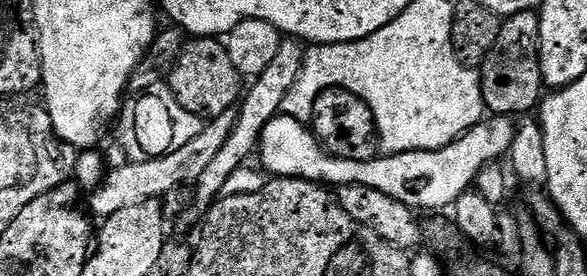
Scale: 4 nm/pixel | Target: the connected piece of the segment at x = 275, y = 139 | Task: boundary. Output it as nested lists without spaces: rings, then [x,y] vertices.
[[[279,115],[277,117],[273,117],[272,120],[270,120],[269,123],[264,127],[264,131],[262,132],[262,139],[260,142],[260,157],[262,153],[263,166],[261,165],[261,168],[265,170],[267,174],[273,175],[274,177],[302,177],[306,181],[316,181],[327,187],[337,187],[340,185],[359,185],[360,187],[372,187],[376,191],[384,191],[384,195],[392,195],[392,199],[396,199],[400,203],[404,203],[409,209],[415,211],[421,211],[421,209],[434,209],[430,211],[442,211],[445,210],[442,209],[445,207],[445,205],[447,205],[447,207],[453,206],[455,201],[460,199],[462,193],[469,190],[471,186],[477,182],[478,176],[480,175],[480,171],[483,169],[483,167],[491,164],[491,162],[495,160],[494,137],[503,137],[503,139],[509,139],[514,136],[516,125],[515,122],[511,120],[511,118],[494,115],[489,119],[483,119],[479,121],[478,124],[473,125],[463,137],[459,137],[458,140],[453,141],[448,147],[444,147],[443,149],[433,149],[432,151],[408,151],[407,153],[392,154],[390,156],[379,155],[377,157],[373,157],[372,159],[368,159],[367,161],[357,161],[356,159],[333,157],[331,153],[326,152],[326,150],[322,148],[321,141],[319,141],[318,138],[314,136],[309,124],[297,121],[294,117],[289,115]]]

